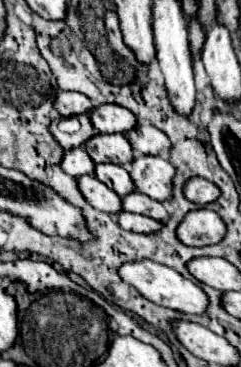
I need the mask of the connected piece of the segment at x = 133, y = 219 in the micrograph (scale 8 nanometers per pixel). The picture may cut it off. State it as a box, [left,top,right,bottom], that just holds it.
[119,212,163,234]

